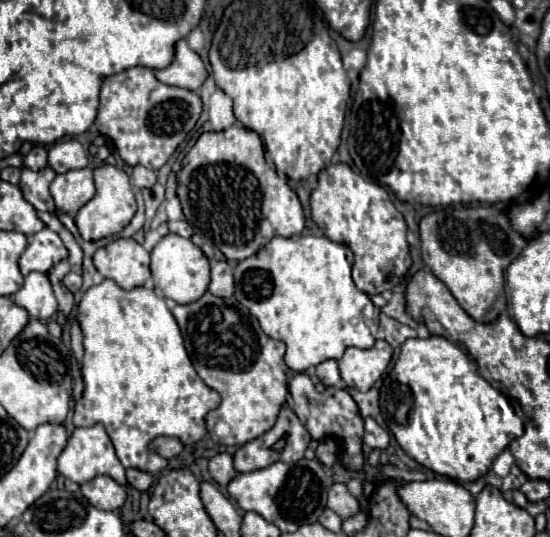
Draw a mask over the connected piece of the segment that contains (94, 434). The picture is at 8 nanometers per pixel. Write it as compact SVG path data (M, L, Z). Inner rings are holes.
M93 425L93 427L77 427L69 439L65 449L61 451L59 459L57 459L57 471L61 475L65 475L67 479L75 481L75 483L87 483L89 479L97 477L97 475L109 475L111 479L115 479L119 485L125 485L125 467L121 467L121 461L115 455L113 443L105 431L105 427L101 425Z

